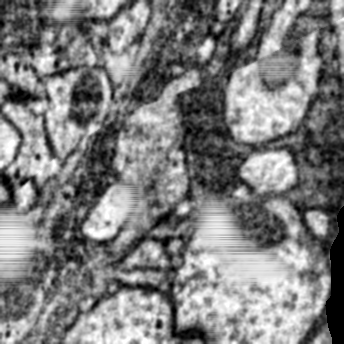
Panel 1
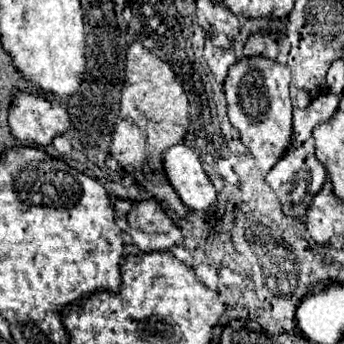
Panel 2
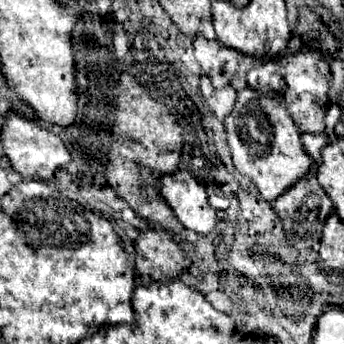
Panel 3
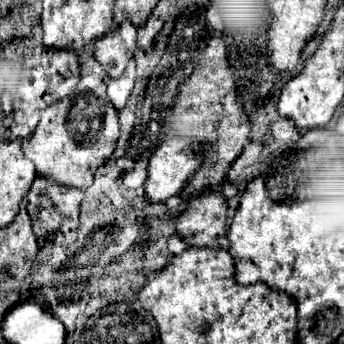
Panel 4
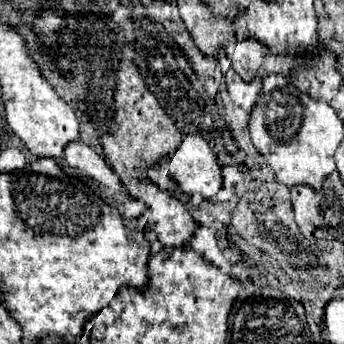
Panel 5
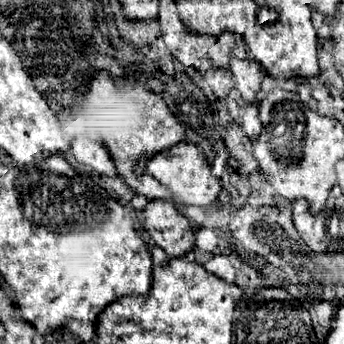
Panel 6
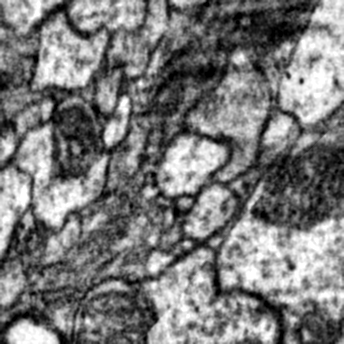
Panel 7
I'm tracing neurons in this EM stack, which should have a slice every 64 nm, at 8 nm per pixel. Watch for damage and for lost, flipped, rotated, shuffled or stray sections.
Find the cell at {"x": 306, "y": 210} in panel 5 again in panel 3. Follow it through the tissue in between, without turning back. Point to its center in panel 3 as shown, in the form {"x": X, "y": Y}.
{"x": 303, "y": 209}

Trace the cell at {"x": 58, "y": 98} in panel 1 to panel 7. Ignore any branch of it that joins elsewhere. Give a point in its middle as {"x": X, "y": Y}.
{"x": 66, "y": 162}

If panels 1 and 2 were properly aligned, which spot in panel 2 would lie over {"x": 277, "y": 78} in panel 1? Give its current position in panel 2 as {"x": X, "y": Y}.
{"x": 39, "y": 34}

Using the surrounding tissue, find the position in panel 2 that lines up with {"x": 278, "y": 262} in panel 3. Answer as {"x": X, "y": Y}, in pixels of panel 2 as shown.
{"x": 265, "y": 240}

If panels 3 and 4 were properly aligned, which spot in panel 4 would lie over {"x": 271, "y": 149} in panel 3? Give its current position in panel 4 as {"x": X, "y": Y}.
{"x": 73, "y": 132}

